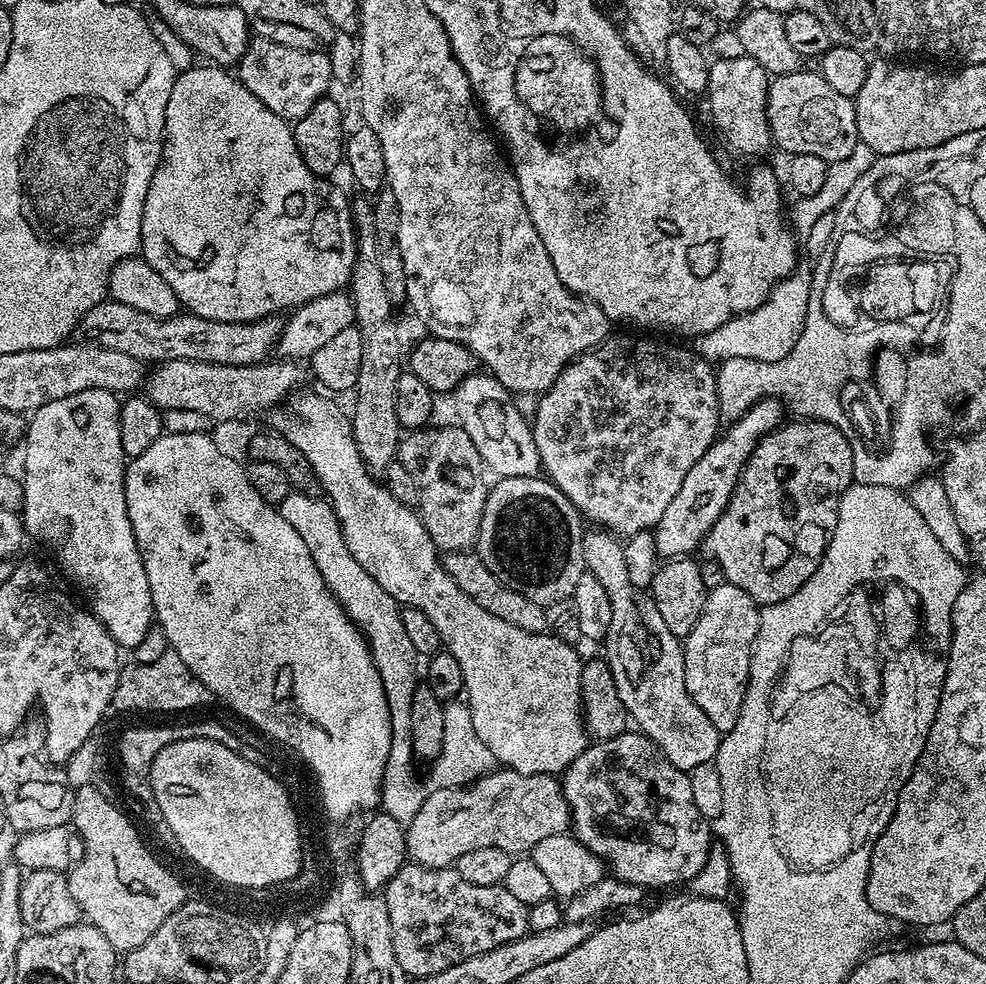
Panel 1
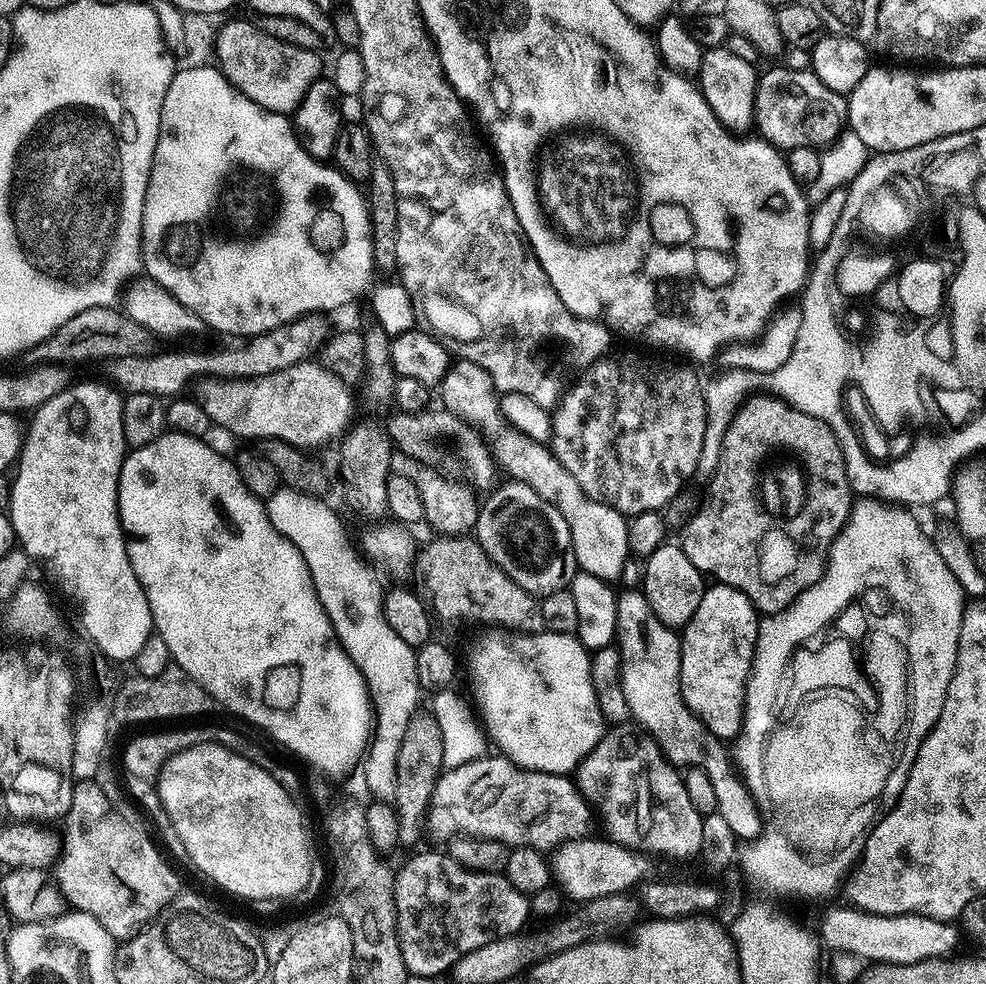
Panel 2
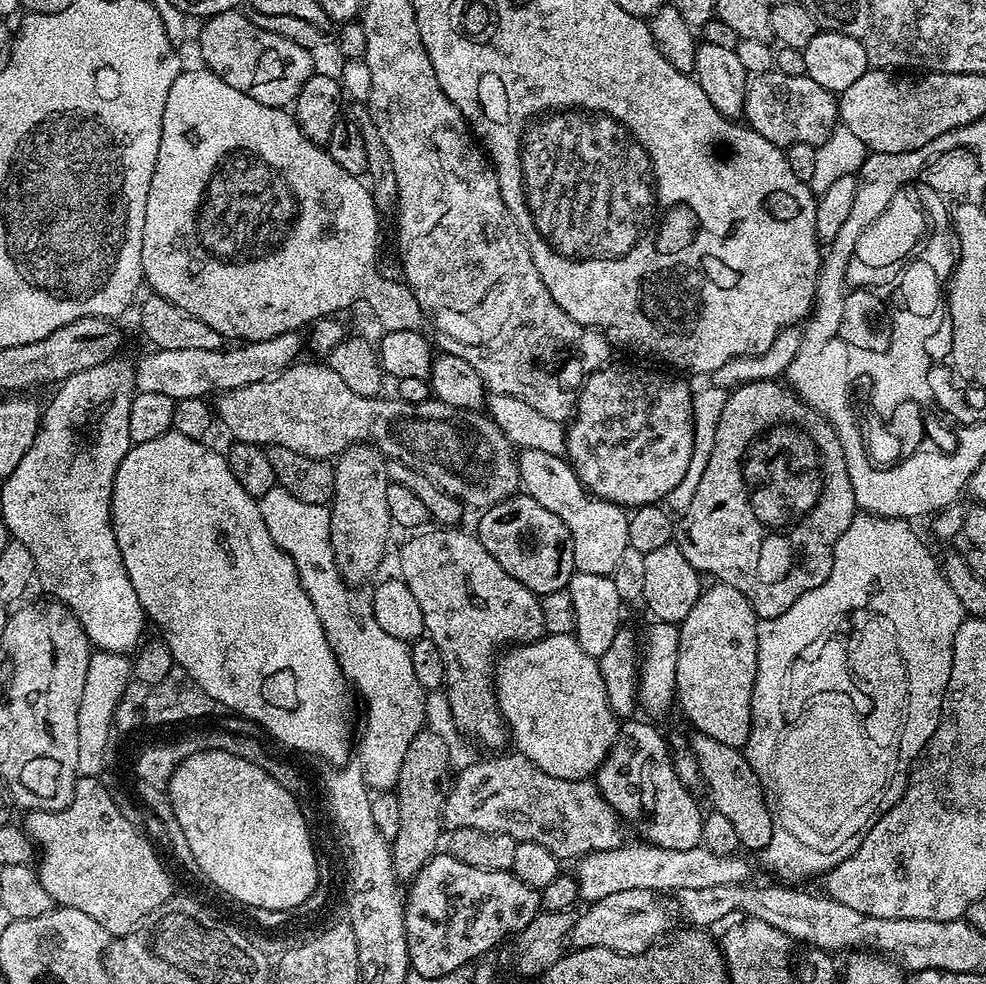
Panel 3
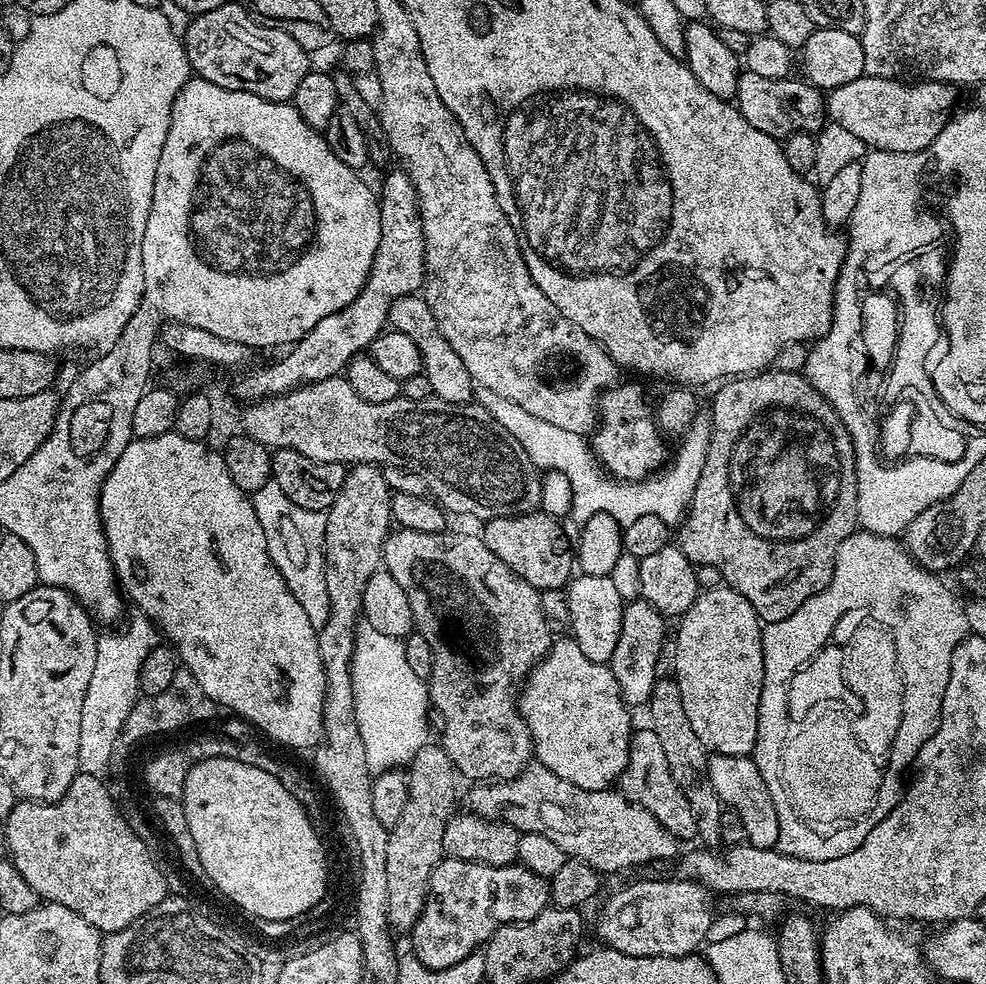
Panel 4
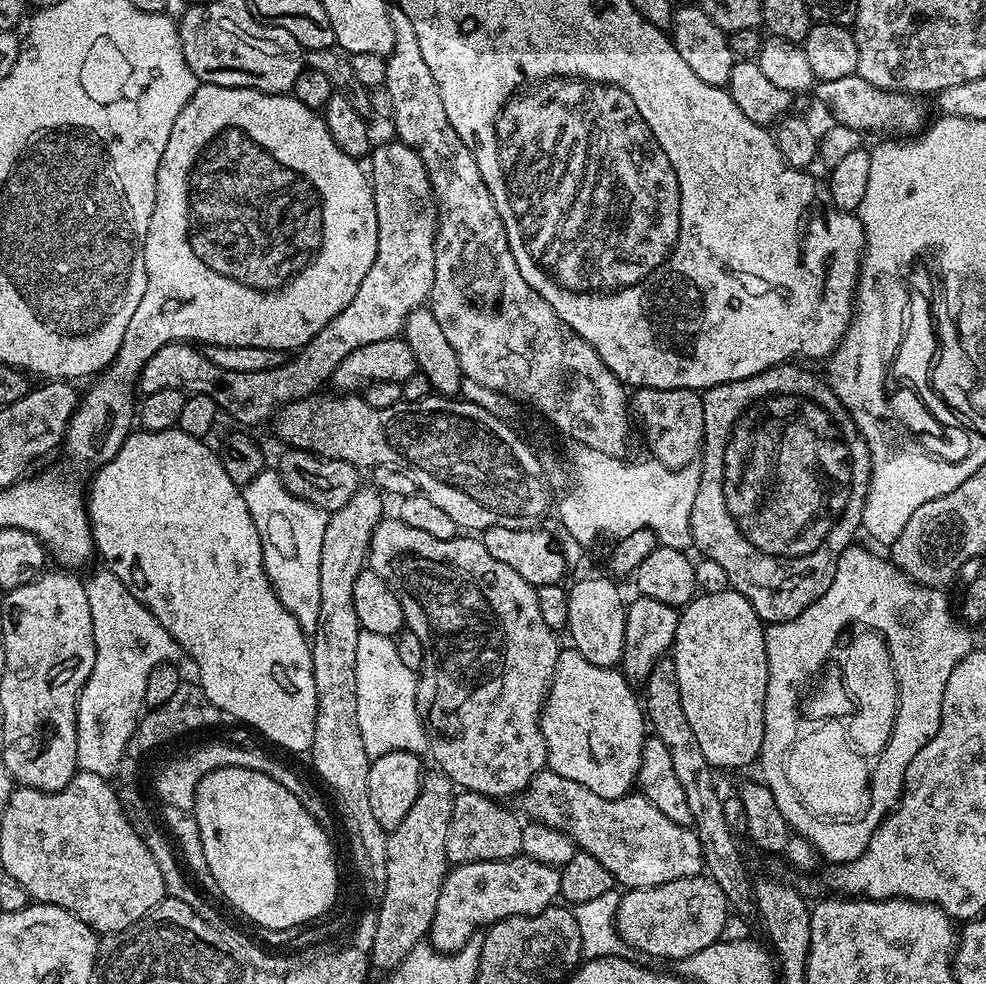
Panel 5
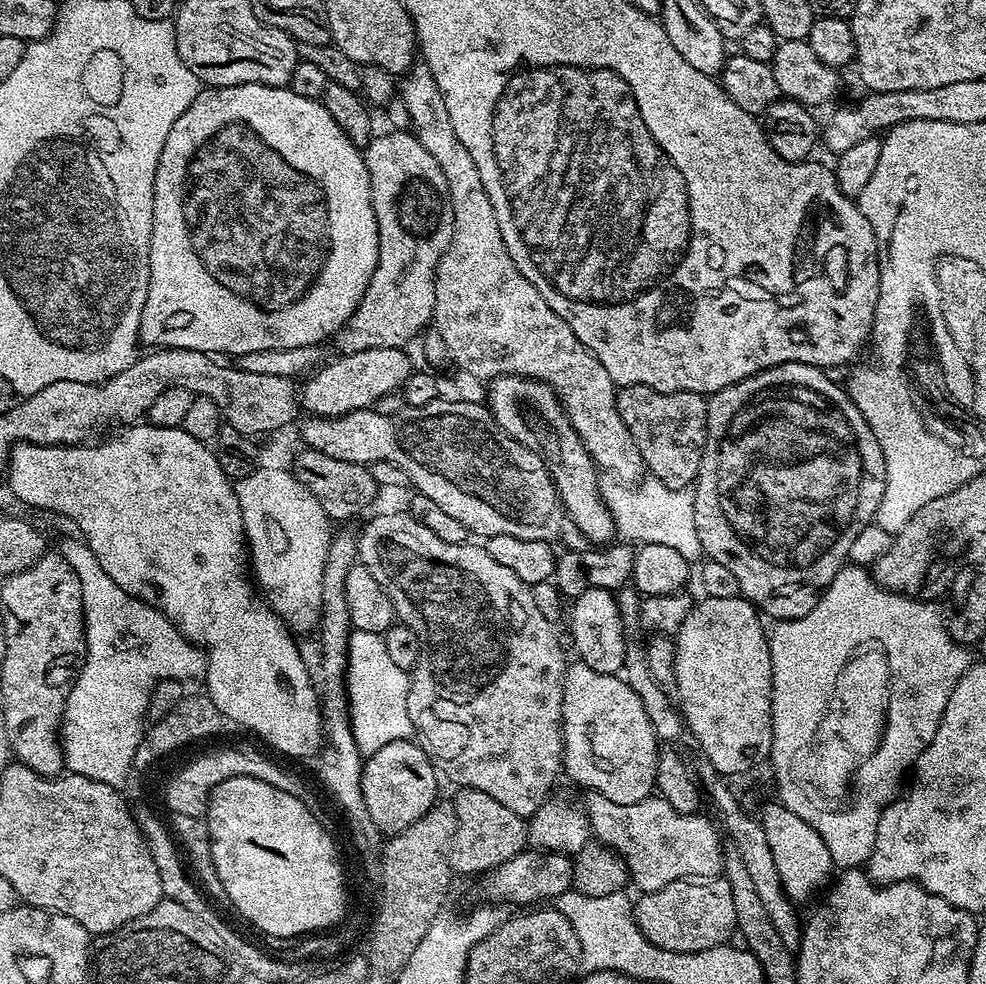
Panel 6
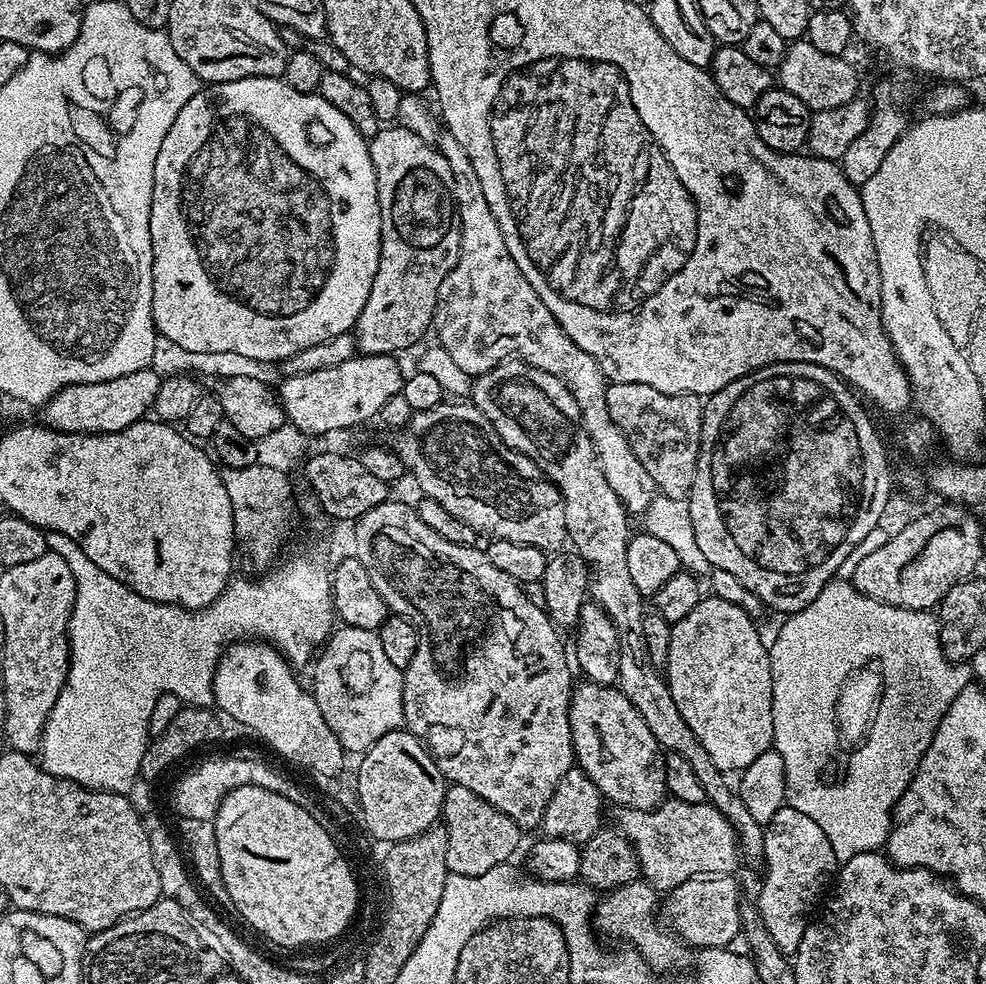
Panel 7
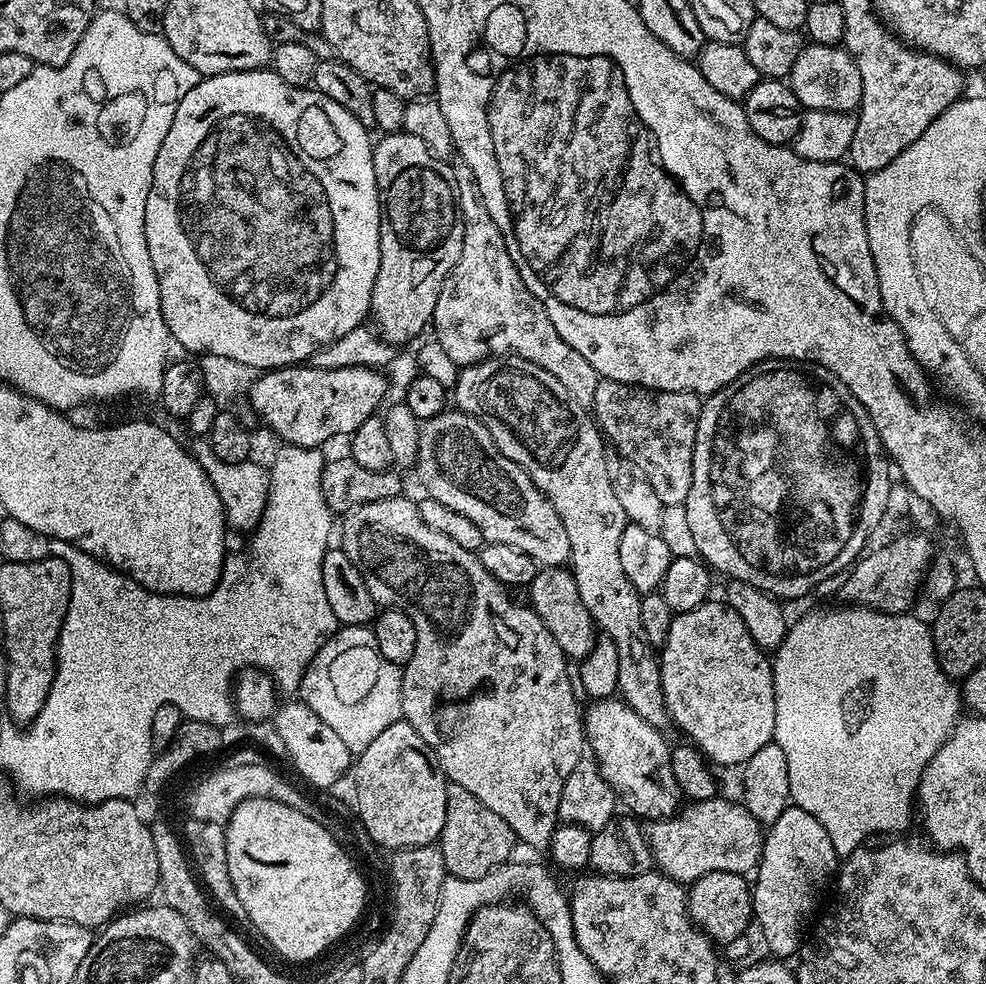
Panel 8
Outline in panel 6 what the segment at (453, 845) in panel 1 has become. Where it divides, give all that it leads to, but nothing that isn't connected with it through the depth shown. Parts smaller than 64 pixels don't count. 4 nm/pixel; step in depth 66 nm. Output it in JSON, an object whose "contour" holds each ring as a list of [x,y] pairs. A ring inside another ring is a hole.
{"contour":[[[597,792],[587,798],[591,835],[622,857],[631,883],[637,884],[641,893],[662,890],[662,886],[670,886],[670,882],[721,875],[724,862],[722,836],[717,825],[712,825],[704,814],[682,814],[659,794],[630,806],[610,802],[610,798],[602,798]]]}

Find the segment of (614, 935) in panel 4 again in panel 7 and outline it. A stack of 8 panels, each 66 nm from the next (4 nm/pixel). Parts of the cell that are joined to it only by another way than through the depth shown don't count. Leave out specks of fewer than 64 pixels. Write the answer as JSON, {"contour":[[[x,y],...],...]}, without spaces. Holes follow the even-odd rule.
{"contour":[[[723,872],[717,876],[703,875],[682,882],[667,893],[662,916],[667,927],[693,949],[726,948],[734,934],[742,931],[740,923],[740,888],[735,875]]]}

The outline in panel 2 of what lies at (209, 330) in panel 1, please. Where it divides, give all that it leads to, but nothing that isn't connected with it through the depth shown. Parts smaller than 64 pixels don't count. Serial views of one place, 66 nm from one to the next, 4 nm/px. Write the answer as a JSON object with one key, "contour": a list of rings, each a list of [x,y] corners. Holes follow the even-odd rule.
{"contour":[[[119,307],[91,308],[82,310],[82,314],[74,314],[70,322],[66,322],[49,340],[31,349],[30,356],[36,362],[53,362],[72,365],[82,360],[116,360],[119,356],[151,356],[154,348],[153,332],[146,326],[140,326],[134,318],[130,318]]]}

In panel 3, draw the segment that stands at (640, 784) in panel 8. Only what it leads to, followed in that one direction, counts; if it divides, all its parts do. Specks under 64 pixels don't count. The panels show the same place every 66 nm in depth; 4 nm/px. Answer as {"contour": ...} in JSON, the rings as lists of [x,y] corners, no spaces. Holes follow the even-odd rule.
{"contour":[[[545,634],[529,644],[509,647],[505,652],[508,653],[496,664],[494,703],[510,733],[511,743],[512,740],[516,743],[515,751],[554,778],[580,782],[583,776],[591,777],[608,756],[618,731],[618,718],[610,710],[597,657],[586,654],[575,635],[566,634]]]}

